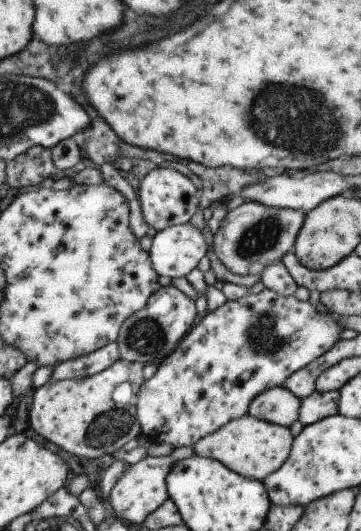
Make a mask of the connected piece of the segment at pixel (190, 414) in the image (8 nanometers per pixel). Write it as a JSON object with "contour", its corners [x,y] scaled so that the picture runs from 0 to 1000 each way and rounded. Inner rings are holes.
{"contour":[[[737,542],[706,556],[684,554],[651,567],[629,565],[612,578],[548,603],[493,655],[440,685],[438,701],[399,718],[380,753],[380,791],[391,798],[393,821],[416,834],[532,844],[640,791],[679,785],[717,742],[787,725],[817,701],[859,687],[942,640],[936,631],[947,618],[928,605],[928,595],[914,588],[906,595],[881,591],[859,569],[831,569],[817,559],[789,559]]]}

